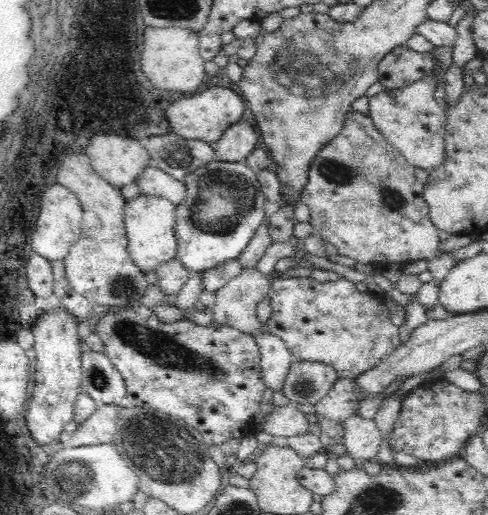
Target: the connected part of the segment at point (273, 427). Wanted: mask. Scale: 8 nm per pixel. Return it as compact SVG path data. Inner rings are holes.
M289 404L272 409L263 431L273 437L290 439L307 434L309 426L306 413L298 410L296 404Z

